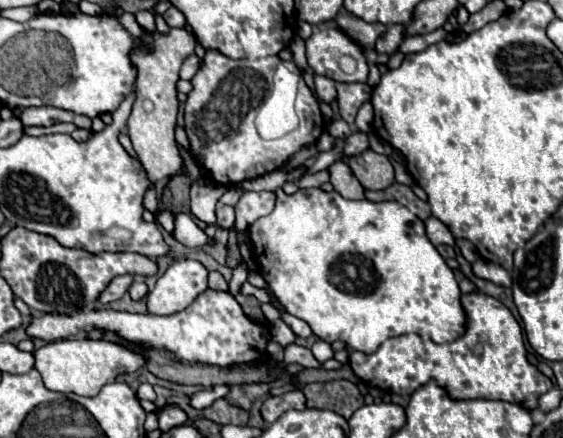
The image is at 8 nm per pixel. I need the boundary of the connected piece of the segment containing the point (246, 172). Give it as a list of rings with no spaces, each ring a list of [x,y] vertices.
[[[206,50],[198,72],[192,78],[192,92],[188,94],[184,120],[186,134],[192,144],[192,154],[196,160],[204,162],[210,178],[218,184],[238,184],[242,180],[252,180],[282,168],[292,154],[300,148],[316,144],[324,132],[324,118],[316,96],[300,78],[300,94],[296,98],[296,112],[300,118],[300,128],[278,138],[262,140],[254,128],[254,118],[258,114],[260,102],[272,84],[272,70],[276,70],[276,58],[268,56],[260,60],[232,60],[218,50]]]

